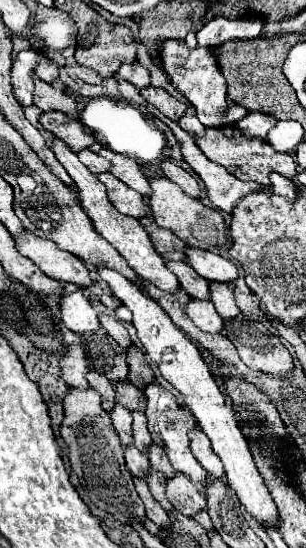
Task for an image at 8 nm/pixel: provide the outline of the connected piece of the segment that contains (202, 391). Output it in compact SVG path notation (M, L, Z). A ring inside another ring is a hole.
M97 265L97 275L111 287L113 295L133 313L133 321L131 321L131 323L133 323L133 327L137 329L139 341L143 343L143 347L145 347L147 355L151 357L151 361L159 367L161 375L185 397L187 407L189 407L191 413L195 415L199 427L201 427L201 429L207 433L207 437L211 439L213 451L221 457L221 461L223 461L223 465L225 465L225 473L227 473L227 483L229 483L229 487L235 491L235 495L239 497L239 501L245 505L247 513L249 513L257 523L261 523L263 527L265 527L265 525L277 525L277 529L279 529L281 519L277 517L277 507L275 507L275 503L273 503L273 499L271 499L271 493L269 493L269 489L267 489L267 485L265 485L261 473L259 473L257 467L255 467L253 455L251 455L251 451L249 451L249 443L247 443L247 439L243 437L243 433L241 433L241 429L239 429L239 425L237 425L237 419L233 417L233 411L227 407L225 395L221 393L221 389L219 389L217 383L213 381L213 375L209 373L209 367L205 365L205 361L203 361L203 357L201 357L201 353L199 353L199 347L197 347L179 327L173 325L173 321L171 321L171 317L167 315L167 311L165 311L155 299L151 299L149 295L145 295L145 291L143 291L139 285L135 285L133 281L129 281L129 279L123 277L121 273L115 273L113 269L105 269L105 265Z

